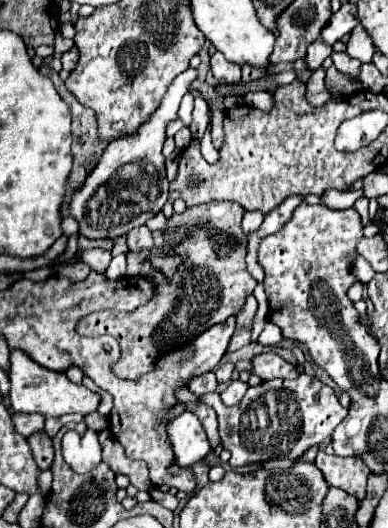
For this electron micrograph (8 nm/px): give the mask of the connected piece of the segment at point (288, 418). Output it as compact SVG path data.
M300 374L294 380L266 380L248 388L236 406L224 406L220 394L204 394L200 400L208 402L208 406L212 406L218 414L220 438L224 448L232 454L232 468L274 458L298 460L310 446L328 440L348 412L340 406L338 396L330 386L306 374Z

